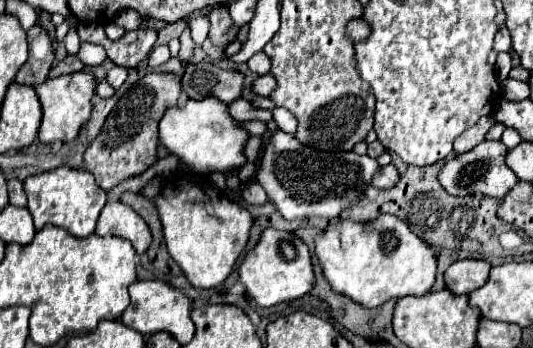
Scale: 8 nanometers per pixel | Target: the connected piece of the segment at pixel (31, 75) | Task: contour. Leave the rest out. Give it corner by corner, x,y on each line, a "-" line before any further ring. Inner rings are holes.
38,22
34,24
34,28
28,30
28,46
30,46
30,56
26,64
18,70
16,82
26,86
38,86
48,78
48,72
54,62
52,40

